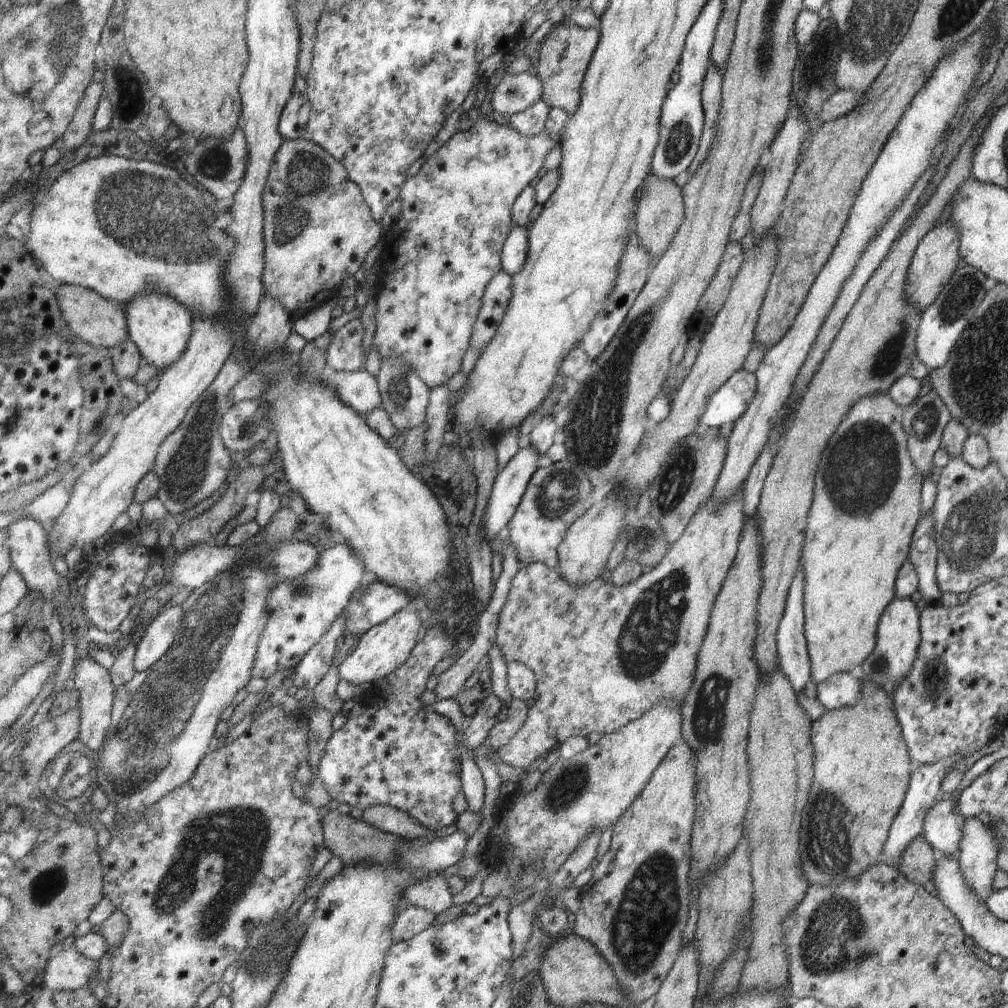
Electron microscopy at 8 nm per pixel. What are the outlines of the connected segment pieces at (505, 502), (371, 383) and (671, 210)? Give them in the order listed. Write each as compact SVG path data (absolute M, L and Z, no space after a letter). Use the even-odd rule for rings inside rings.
M529 443L526 447L519 449L513 460L497 476L495 488L493 488L491 496L489 496L489 502L487 502L487 508L485 508L485 516L483 516L483 530L487 534L485 538L487 538L489 544L492 544L495 538L504 537L506 534L509 523L515 516L517 508L519 508L527 488L529 488L529 483L539 468L537 467L537 460L539 460L539 454Z
M328 365L322 381L329 384L347 406L351 406L363 416L383 406L378 377L369 374L364 368L358 371L341 372Z
M648 175L639 199L636 220L639 242L647 247L651 256L657 261L671 246L675 234L679 232L679 228L685 220L685 200L682 188L671 179L661 180L657 176Z

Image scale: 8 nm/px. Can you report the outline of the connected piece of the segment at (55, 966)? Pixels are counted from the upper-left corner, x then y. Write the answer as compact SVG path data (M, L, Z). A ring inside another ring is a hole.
M75 947L60 950L47 961L43 985L56 992L73 992L88 988L89 980L97 976L99 962L79 954Z

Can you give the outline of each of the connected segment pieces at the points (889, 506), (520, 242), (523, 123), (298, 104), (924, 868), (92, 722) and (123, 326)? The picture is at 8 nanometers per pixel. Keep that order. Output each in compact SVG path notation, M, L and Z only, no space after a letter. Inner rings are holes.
M887 391L878 394L864 395L859 398L843 416L835 432L829 437L815 470L814 484L812 488L811 504L806 516L806 526L802 548L800 550L801 572L803 572L803 594L802 613L804 616L803 634L806 642L806 650L810 662L810 676L813 682L819 683L827 676L835 673L849 672L855 666L859 666L868 654L873 652L875 646L876 626L878 618L881 616L887 603L894 598L894 580L897 571L903 560L908 558L911 535L913 534L916 522L920 517L920 486L923 476L915 466L911 464L911 458L907 454L906 434L901 426L905 407L897 406L889 396Z
M517 224L511 226L510 237L502 252L502 270L515 276L521 272L523 264L527 262L529 254L528 228L521 228Z
M541 99L523 112L513 114L506 118L510 127L514 127L517 134L535 138L539 134L543 134L545 126L547 126L547 118L549 118L551 107L547 102Z
M294 93L282 112L279 130L284 140L303 139L311 114L311 102L307 96Z
M917 834L901 852L896 869L907 880L923 887L927 880L932 880L931 872L935 868L935 856L935 851L925 842L925 838Z
M86 654L85 657L77 658L75 665L75 688L79 692L81 724L80 740L94 753L103 748L107 733L112 723L112 710L115 704L115 689L110 670L97 664L95 660Z
M62 285L56 290L63 320L78 339L89 345L112 349L130 338L126 310L120 302L103 298L98 291L77 285Z

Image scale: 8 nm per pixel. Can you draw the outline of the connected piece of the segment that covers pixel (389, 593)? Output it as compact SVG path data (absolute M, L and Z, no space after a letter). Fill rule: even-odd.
M364 581L347 606L345 635L362 637L370 628L387 622L397 612L414 605L411 594L383 581Z

